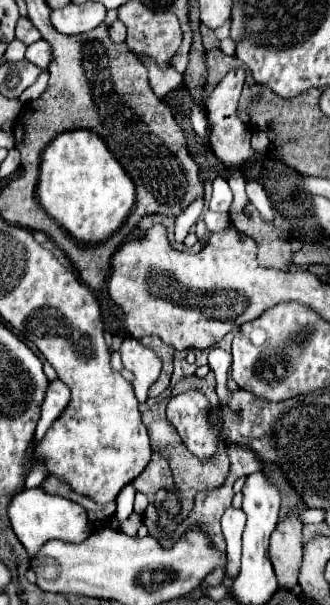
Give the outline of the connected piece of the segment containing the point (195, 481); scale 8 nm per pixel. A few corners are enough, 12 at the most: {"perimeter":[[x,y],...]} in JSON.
{"perimeter":[[139,406],[151,450],[167,458],[183,510],[229,474],[225,448],[199,462],[165,416],[165,406]]}

